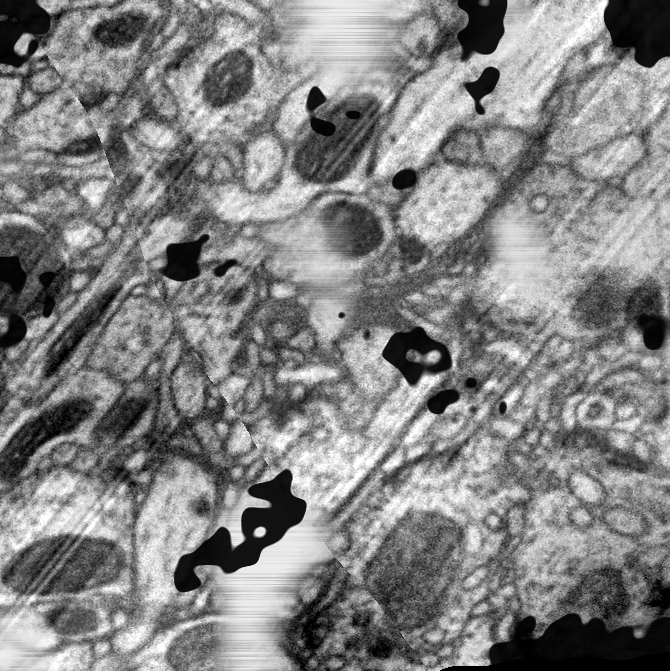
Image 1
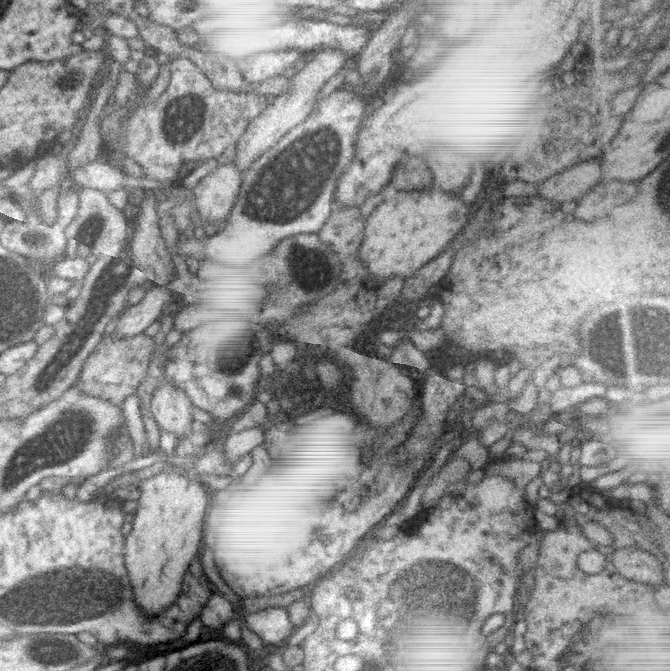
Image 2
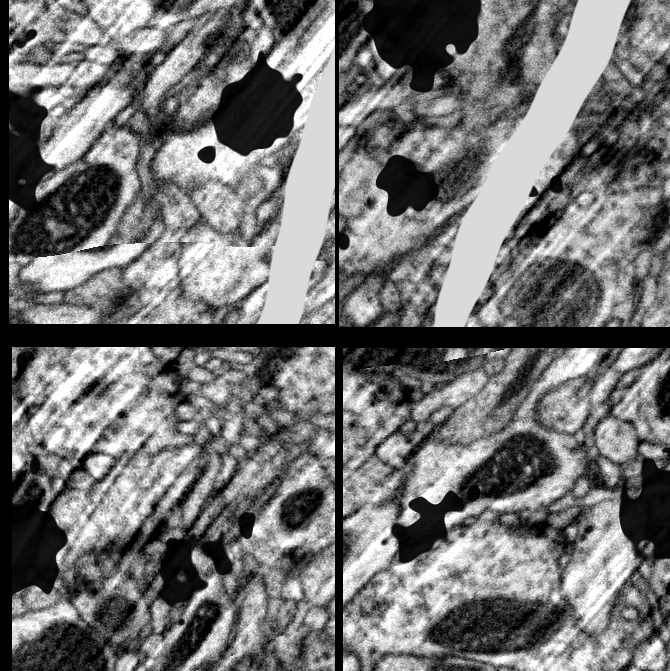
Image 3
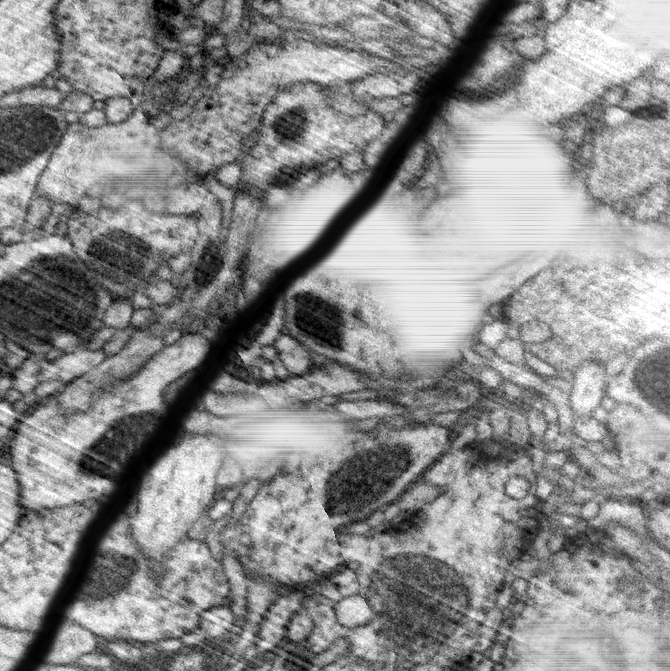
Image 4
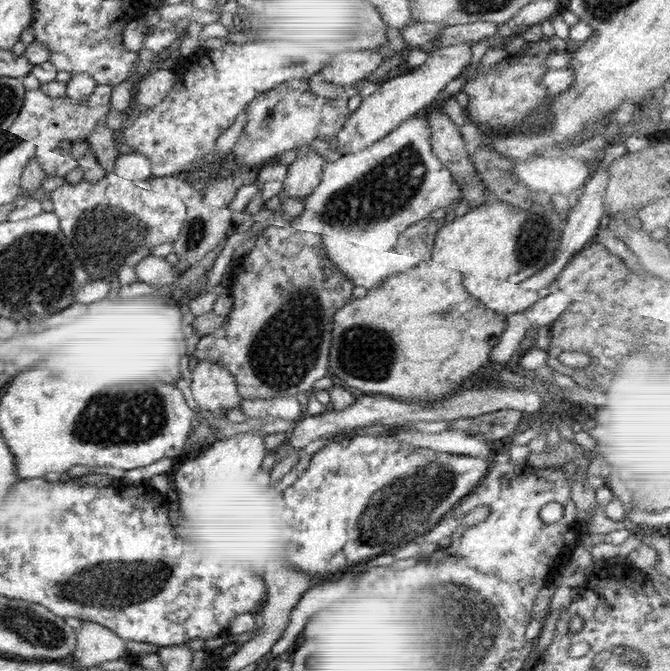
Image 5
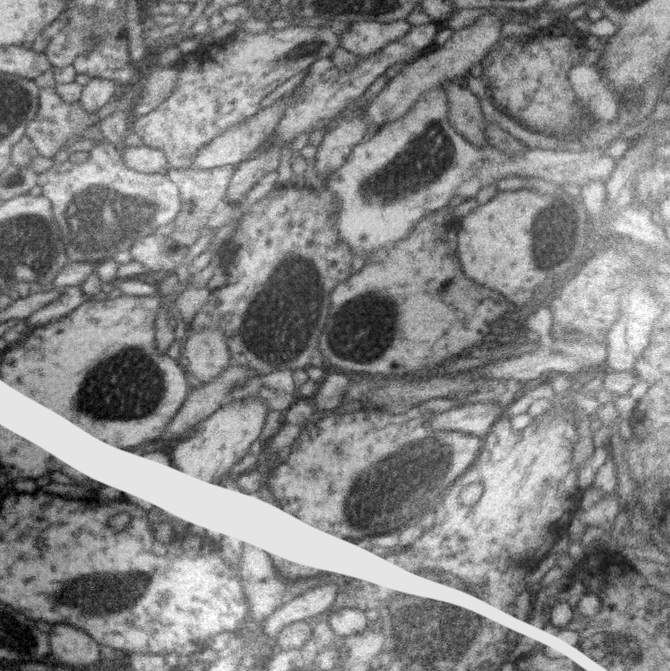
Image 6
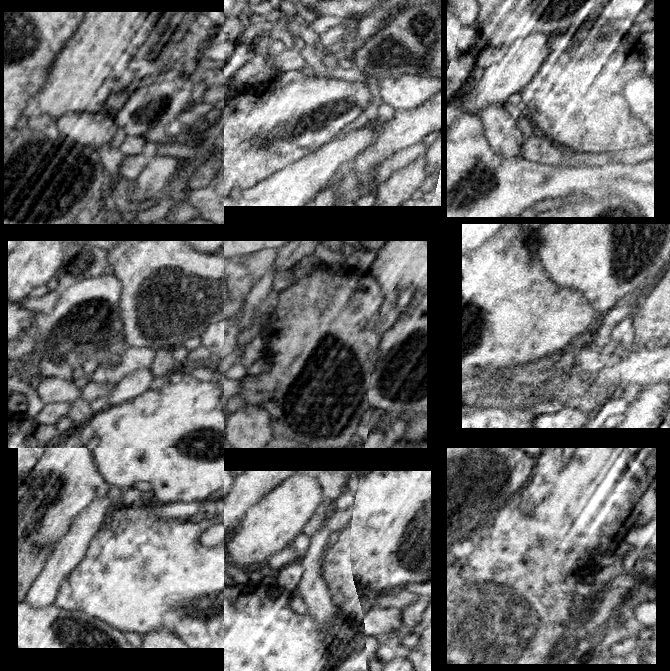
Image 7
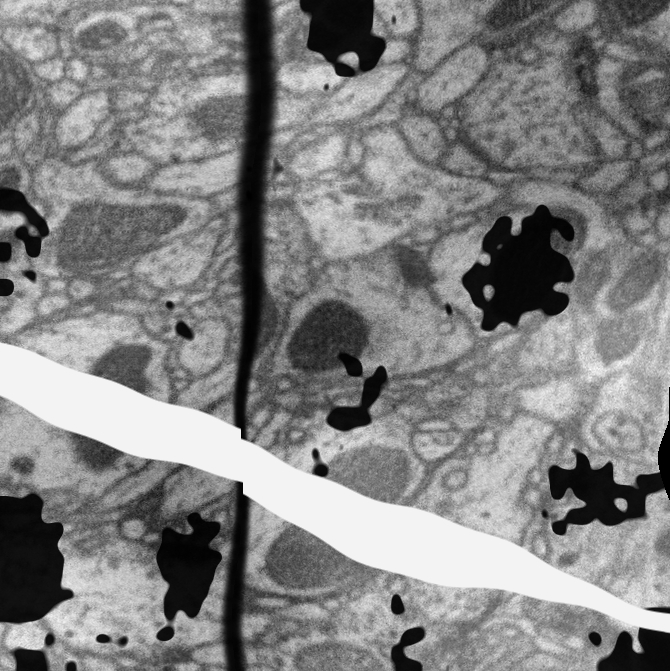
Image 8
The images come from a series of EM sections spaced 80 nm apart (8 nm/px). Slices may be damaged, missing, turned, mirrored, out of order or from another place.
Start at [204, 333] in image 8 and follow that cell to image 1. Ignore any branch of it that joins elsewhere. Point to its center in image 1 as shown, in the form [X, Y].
[189, 392]

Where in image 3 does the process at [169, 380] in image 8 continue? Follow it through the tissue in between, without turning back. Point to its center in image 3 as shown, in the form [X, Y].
[522, 468]

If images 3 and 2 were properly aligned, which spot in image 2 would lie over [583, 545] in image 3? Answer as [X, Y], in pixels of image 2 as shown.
[146, 510]

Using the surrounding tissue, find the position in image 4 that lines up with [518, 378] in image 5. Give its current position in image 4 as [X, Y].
[481, 348]

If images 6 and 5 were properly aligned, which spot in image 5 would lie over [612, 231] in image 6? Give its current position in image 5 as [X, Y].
[594, 233]

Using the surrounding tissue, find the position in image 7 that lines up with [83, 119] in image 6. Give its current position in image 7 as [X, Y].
[150, 190]

